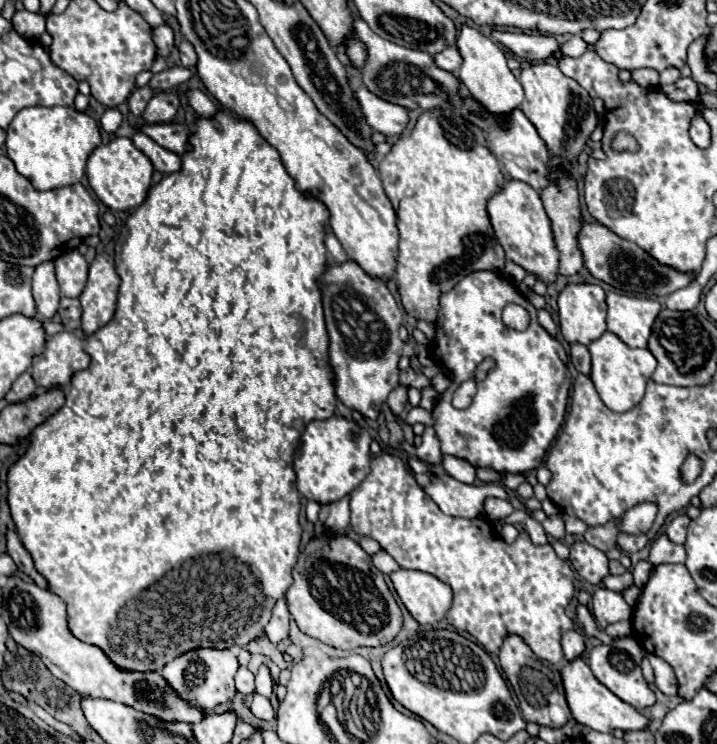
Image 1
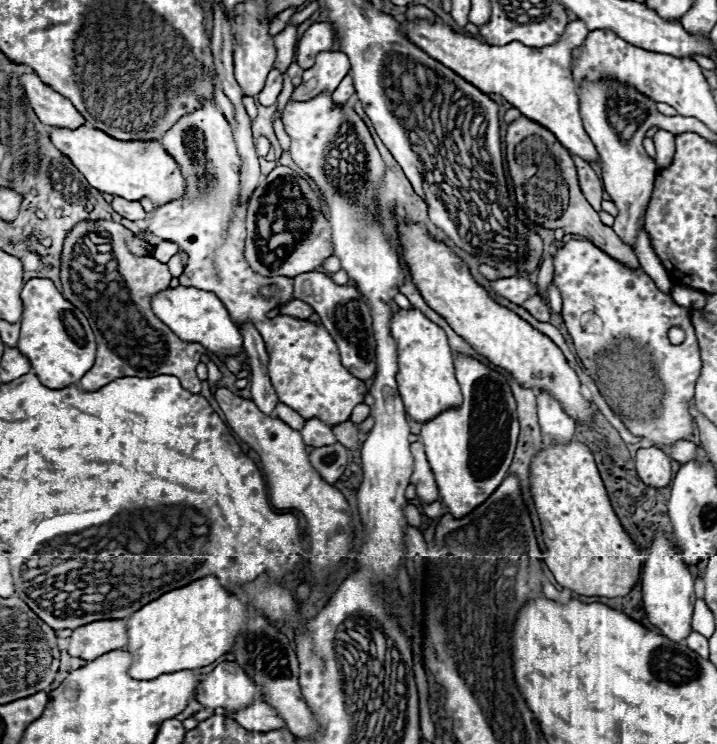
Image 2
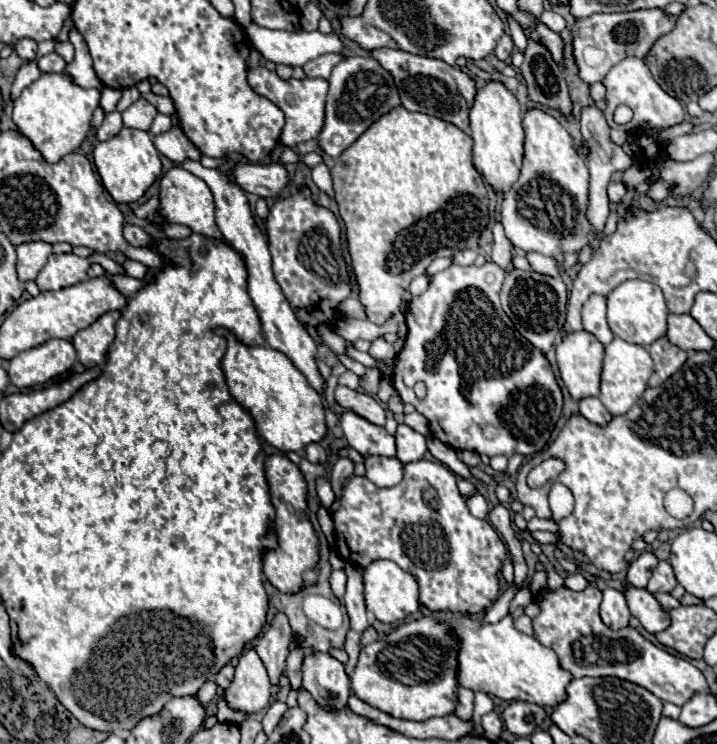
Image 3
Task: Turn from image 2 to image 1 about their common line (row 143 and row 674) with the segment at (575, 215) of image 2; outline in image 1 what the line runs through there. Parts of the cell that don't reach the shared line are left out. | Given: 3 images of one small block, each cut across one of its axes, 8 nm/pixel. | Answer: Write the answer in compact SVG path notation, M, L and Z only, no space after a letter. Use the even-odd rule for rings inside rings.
M510 634L504 642L504 646L500 648L500 666L502 666L506 680L514 688L514 694L516 694L518 704L520 704L522 718L526 722L556 728L556 726L562 726L564 722L568 722L572 718L570 710L566 706L566 700L564 700L564 690L562 690L558 670L550 662L540 662L532 654L532 650L528 646L524 646L524 642L520 642L520 638L516 638L514 634ZM546 698L548 698L548 704L546 704ZM556 708L562 710L562 718L554 718Z

